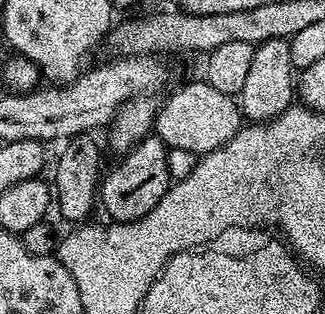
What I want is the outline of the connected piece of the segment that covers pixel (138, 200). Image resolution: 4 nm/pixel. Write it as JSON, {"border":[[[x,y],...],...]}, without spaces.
{"border":[[[150,136],[137,143],[132,150],[124,155],[122,162],[117,162],[109,171],[104,171],[99,183],[99,202],[105,205],[108,216],[114,222],[134,222],[159,200],[163,200],[165,193],[169,191],[171,179],[167,168],[167,147],[162,138]]]}

